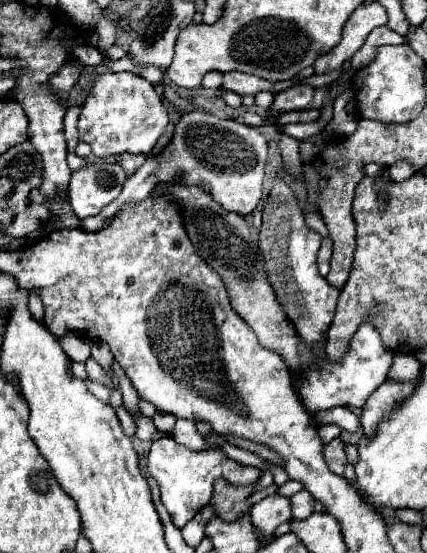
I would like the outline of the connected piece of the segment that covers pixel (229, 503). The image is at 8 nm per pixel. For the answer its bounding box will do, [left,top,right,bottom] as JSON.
[211,478,253,522]

